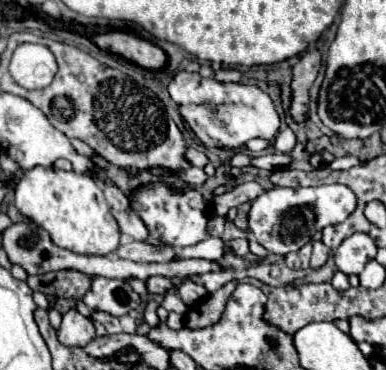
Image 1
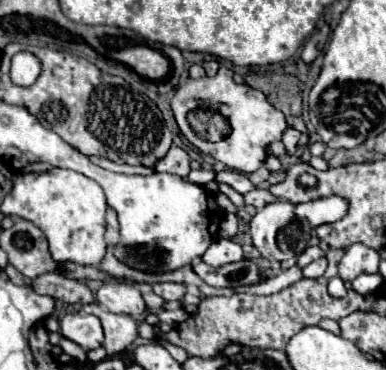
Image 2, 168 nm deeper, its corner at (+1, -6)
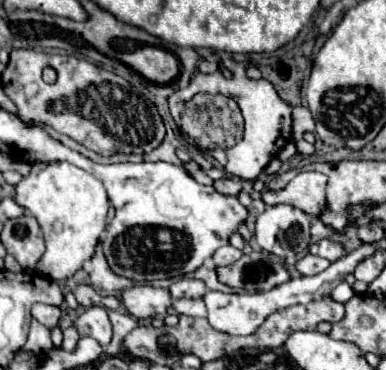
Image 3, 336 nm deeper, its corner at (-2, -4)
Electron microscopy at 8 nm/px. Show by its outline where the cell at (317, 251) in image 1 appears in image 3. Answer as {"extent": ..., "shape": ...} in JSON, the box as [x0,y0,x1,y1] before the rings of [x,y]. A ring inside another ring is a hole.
{"extent":[297,254,331,276],"shape":[[[307,254],[305,258],[301,258],[297,262],[297,270],[303,274],[303,276],[313,276],[313,274],[319,274],[323,272],[331,262],[327,258],[321,258],[321,256],[313,256],[313,254]]]}

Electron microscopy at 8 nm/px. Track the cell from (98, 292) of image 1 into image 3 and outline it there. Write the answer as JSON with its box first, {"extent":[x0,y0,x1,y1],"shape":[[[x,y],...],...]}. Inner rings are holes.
{"extent":[121,284,173,318],"shape":[[[141,284],[141,286],[133,286],[129,290],[123,290],[121,302],[129,310],[129,314],[135,318],[153,318],[159,314],[163,316],[173,306],[173,298],[171,298],[169,290],[153,288],[149,284]]]}

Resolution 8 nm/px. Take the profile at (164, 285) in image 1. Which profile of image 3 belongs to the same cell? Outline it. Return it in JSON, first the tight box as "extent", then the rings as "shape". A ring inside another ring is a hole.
{"extent":[169,278,207,298],"shape":[[[181,278],[169,286],[169,292],[173,298],[203,298],[207,286],[195,278]]]}

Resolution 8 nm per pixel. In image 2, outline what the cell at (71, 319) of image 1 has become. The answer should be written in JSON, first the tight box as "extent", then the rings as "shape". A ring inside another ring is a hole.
{"extent":[60,314,104,350],"shape":[[[66,314],[60,320],[60,334],[72,342],[76,342],[80,348],[94,350],[102,344],[104,334],[102,334],[102,326],[100,320],[92,314]]]}

